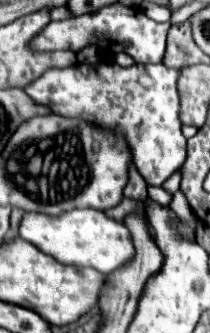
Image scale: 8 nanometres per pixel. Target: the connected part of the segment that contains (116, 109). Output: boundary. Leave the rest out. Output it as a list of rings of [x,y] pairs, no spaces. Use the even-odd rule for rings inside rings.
[[[74,64],[70,68],[52,68],[44,72],[44,76],[32,80],[26,86],[26,94],[42,106],[48,106],[52,112],[60,112],[64,116],[84,116],[88,120],[98,120],[104,126],[112,126],[128,136],[128,144],[132,144],[134,164],[142,178],[150,186],[162,186],[172,172],[176,172],[186,160],[186,138],[182,134],[180,120],[180,94],[178,94],[178,78],[180,70],[166,68],[164,64],[134,64],[130,68],[122,68],[118,64]]]

